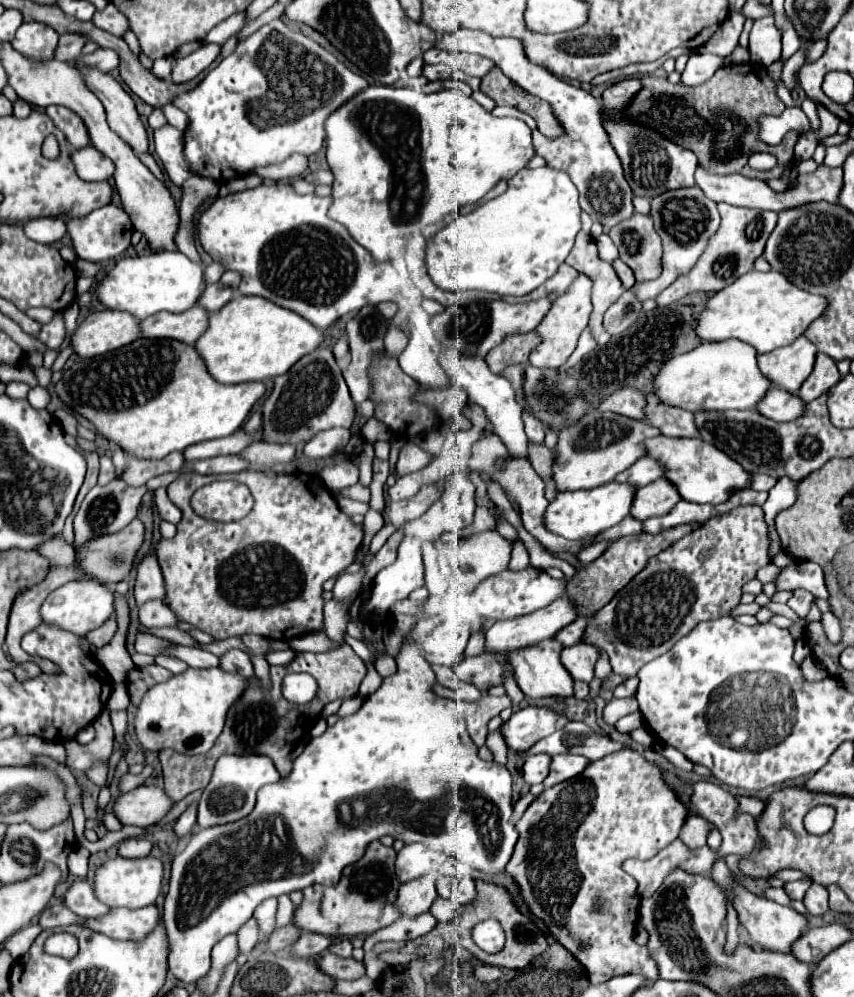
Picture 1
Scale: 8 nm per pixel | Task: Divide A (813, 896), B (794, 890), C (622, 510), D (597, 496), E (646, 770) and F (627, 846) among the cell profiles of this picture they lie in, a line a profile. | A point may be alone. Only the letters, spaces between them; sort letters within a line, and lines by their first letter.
A
B
C D
E F

